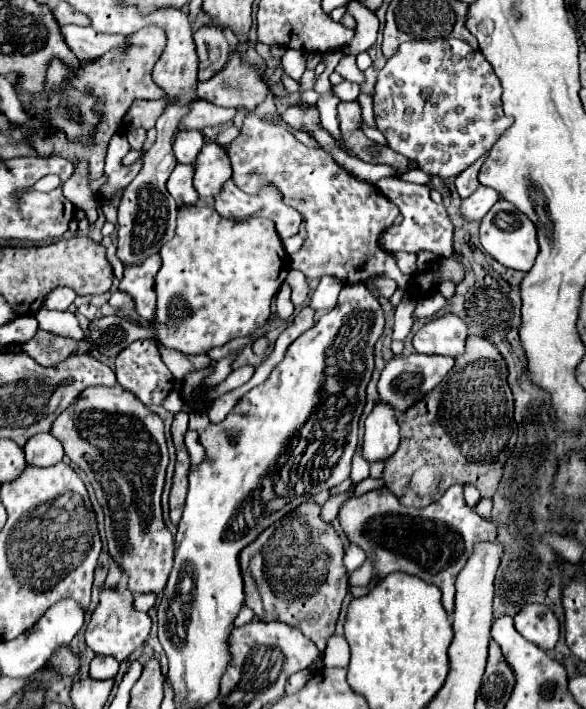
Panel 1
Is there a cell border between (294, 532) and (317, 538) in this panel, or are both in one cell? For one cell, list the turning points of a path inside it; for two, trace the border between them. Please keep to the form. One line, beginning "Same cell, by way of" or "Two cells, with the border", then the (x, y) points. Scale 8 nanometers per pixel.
Same cell, by way of (300, 533)

